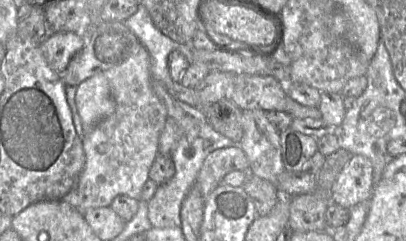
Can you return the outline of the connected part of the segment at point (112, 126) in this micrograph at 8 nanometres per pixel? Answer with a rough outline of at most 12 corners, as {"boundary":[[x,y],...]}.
{"boundary":[[141,43],[104,71],[77,210],[140,200],[168,118]]}

